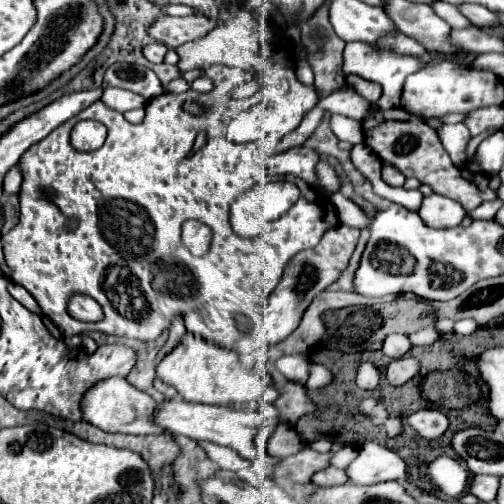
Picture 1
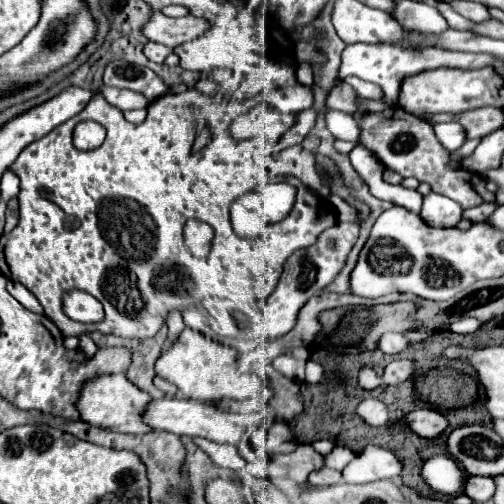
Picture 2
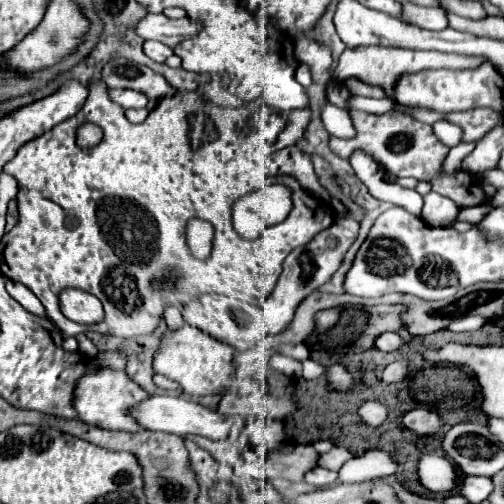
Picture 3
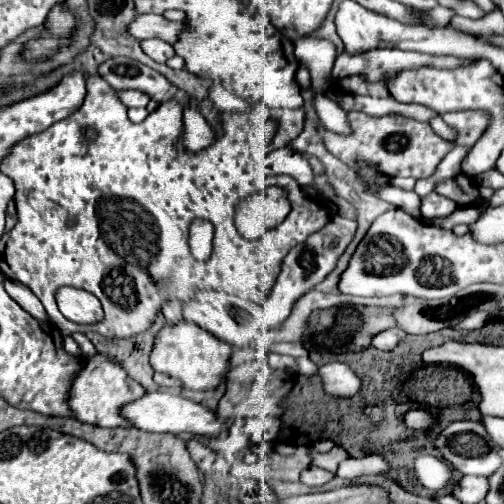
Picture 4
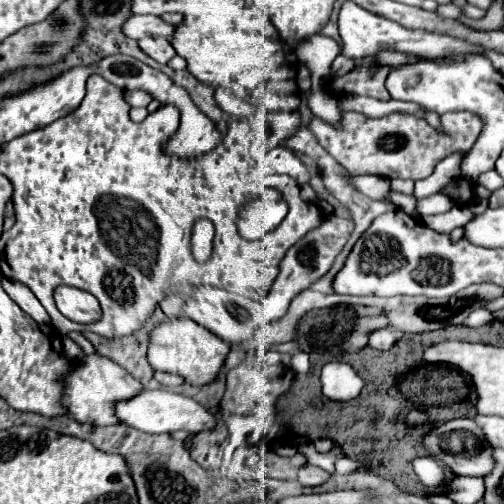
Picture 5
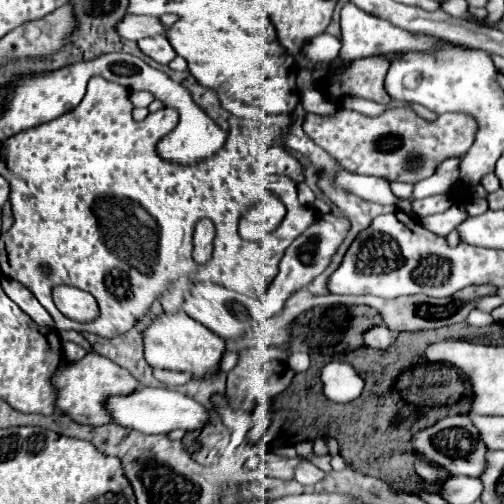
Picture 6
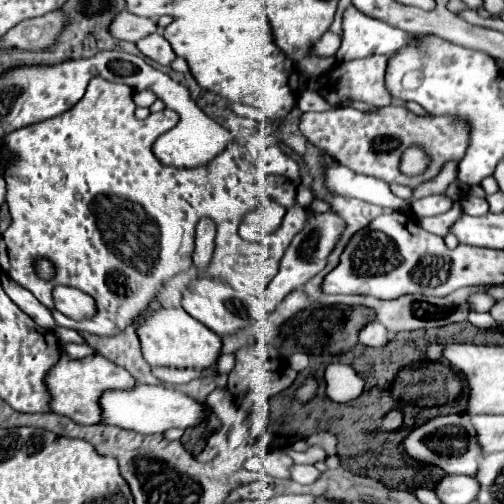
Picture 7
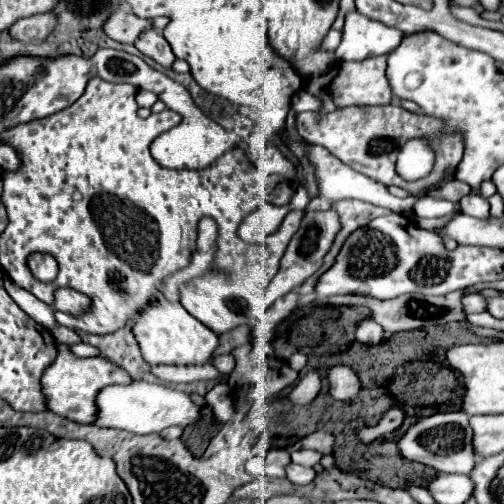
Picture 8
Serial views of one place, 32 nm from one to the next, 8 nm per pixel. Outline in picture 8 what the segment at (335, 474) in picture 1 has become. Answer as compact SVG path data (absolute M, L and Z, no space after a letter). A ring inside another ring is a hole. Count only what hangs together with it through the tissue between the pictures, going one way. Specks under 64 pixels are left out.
M290 464L290 466L286 468L286 476L288 476L288 480L294 482L294 484L308 484L308 482L316 476L316 472L314 472L312 468L304 468L304 466Z

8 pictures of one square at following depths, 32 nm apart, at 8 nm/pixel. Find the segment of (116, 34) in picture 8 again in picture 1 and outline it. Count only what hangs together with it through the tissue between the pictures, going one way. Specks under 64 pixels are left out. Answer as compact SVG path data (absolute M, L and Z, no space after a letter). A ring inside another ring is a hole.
M158 16L148 26L148 36L166 44L168 48L176 48L184 42L196 40L210 32L216 26L214 20L208 20L206 16L184 16L184 18L172 18L172 16Z

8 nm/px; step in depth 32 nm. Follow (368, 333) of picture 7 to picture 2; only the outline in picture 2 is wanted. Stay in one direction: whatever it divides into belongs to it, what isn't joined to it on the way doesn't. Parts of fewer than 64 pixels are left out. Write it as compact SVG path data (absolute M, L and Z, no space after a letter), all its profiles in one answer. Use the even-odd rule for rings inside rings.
M388 332L384 334L380 340L378 340L378 348L386 354L396 354L396 352L402 352L410 342L406 340L404 334L394 334L394 332Z

